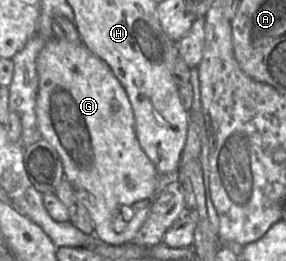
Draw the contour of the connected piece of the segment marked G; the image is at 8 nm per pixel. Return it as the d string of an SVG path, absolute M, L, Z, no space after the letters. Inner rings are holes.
M52 37L41 49L36 67L39 76L36 103L39 133L57 150L64 178L88 210L95 236L109 245L130 243L145 222L163 185L163 178L138 142L134 113L125 89L110 67L83 42Z

